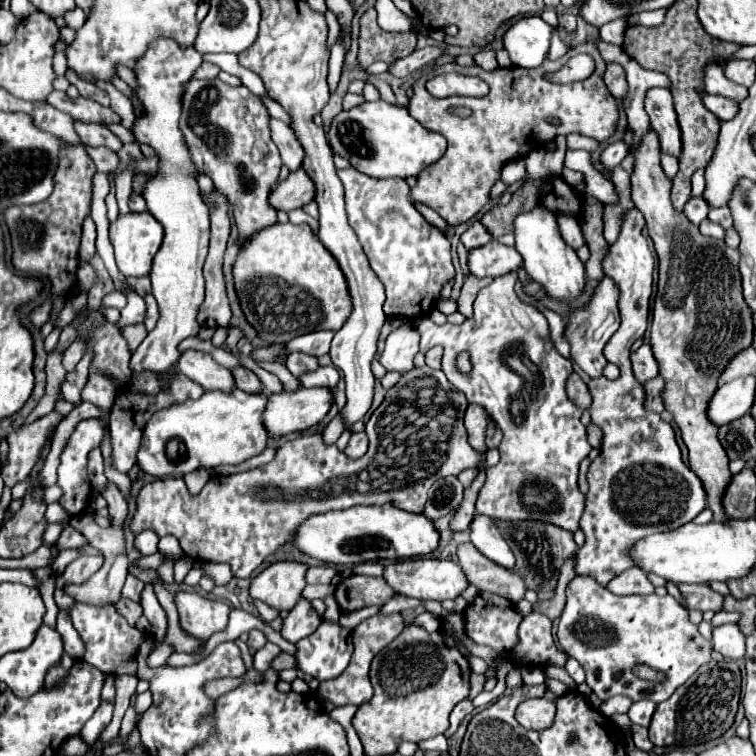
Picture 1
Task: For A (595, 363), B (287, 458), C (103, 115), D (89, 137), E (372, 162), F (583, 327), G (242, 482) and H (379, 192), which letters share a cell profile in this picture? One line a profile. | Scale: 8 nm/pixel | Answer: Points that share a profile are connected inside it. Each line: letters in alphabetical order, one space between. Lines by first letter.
A F
B G
C
D
E
H

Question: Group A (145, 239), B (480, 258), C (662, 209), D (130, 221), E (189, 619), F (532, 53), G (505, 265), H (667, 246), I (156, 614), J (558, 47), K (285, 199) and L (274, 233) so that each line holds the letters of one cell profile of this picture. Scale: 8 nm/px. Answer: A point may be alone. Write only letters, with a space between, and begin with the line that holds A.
A D
B G
C H
E
F
I
J
K
L

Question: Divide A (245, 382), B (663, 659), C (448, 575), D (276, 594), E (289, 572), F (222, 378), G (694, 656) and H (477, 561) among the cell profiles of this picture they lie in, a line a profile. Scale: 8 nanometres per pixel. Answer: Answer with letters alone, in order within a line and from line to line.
A
B G
C
D E
F
H

